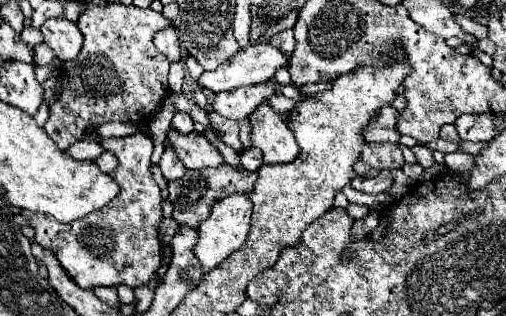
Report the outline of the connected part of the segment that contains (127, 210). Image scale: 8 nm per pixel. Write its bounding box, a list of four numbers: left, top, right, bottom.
[23,132,163,290]

